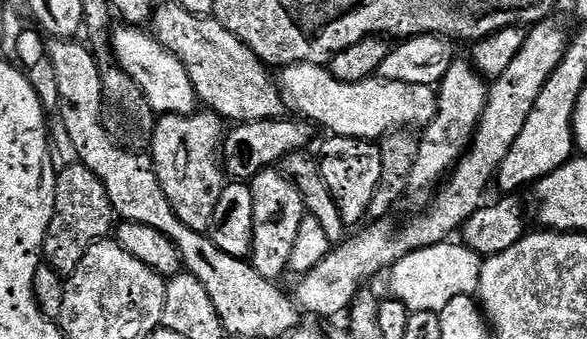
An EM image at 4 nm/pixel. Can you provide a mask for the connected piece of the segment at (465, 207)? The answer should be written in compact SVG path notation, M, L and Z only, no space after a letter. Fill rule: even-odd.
M553 20L536 23L526 33L523 48L519 48L519 56L511 60L503 76L492 79L485 99L485 111L477 125L477 133L473 135L468 150L462 154L461 161L453 167L432 195L433 203L410 226L403 227L394 238L389 235L390 223L377 220L369 224L373 226L366 225L358 229L354 238L352 235L348 240L334 245L329 255L319 260L319 264L315 264L311 272L296 279L295 301L306 315L314 314L317 318L344 315L353 298L376 274L384 275L409 253L452 239L460 231L462 224L486 201L485 189L494 181L507 152L511 152L511 144L514 144L519 132L522 132L523 124L531 114L543 86L563 60L570 39L570 35L565 35Z

